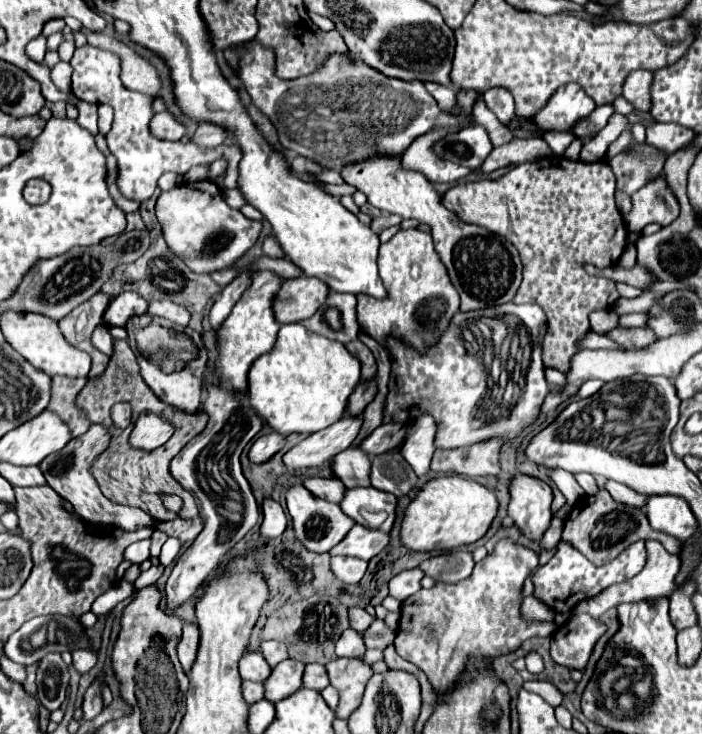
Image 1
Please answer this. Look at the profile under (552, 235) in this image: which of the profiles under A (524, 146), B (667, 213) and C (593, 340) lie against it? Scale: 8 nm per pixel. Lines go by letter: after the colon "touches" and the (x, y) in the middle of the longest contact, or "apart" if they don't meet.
A: touches (533, 160)
B: touches (625, 224)
C: touches (581, 340)

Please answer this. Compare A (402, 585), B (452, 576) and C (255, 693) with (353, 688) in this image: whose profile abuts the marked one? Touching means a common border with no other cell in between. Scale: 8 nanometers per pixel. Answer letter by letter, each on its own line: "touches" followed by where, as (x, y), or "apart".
A: apart
B: apart
C: apart

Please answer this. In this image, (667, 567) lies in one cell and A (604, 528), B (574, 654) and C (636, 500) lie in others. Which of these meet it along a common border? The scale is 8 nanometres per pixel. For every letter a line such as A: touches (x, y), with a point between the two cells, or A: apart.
A: touches (653, 538)
B: touches (588, 614)
C: apart

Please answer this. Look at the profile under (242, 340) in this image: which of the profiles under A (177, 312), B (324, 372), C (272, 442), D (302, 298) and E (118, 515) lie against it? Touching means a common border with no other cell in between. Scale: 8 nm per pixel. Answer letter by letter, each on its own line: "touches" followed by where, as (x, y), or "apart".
A: apart
B: touches (260, 356)
C: apart
D: touches (272, 304)
E: apart

